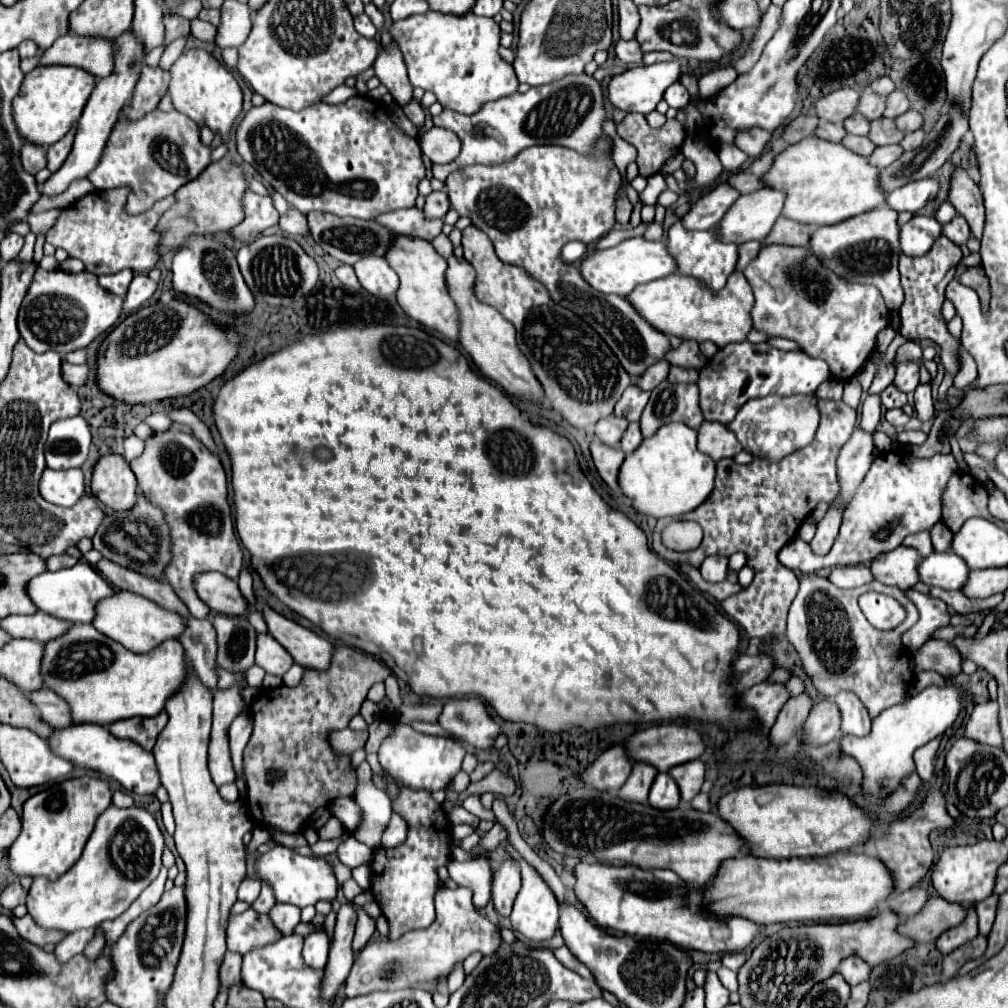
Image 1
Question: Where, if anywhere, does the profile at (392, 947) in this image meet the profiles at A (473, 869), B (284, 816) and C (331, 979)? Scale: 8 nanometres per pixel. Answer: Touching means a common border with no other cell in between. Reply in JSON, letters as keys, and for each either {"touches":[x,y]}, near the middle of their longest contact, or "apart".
{"A":{"touches":[472,897]},"B":"apart","C":{"touches":[351,968]}}

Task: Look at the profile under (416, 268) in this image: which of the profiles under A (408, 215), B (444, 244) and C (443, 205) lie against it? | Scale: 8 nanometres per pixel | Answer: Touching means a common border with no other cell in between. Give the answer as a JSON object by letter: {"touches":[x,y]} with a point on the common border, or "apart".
{"A":{"touches":[414,236]},"B":{"touches":[437,252]},"C":"apart"}

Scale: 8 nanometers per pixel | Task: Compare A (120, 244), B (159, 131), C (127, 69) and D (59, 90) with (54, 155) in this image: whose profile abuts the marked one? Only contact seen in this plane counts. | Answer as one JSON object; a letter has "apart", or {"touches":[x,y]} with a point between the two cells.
{"A":"apart","B":"apart","C":{"touches":[68,153]},"D":{"touches":[61,138]}}

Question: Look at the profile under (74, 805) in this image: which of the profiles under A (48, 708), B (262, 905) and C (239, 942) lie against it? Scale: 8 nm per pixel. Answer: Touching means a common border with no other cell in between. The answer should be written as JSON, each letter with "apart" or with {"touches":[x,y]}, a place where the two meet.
{"A":"apart","B":"apart","C":"apart"}

